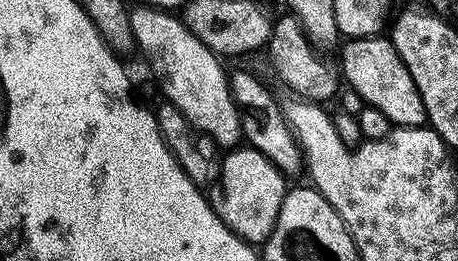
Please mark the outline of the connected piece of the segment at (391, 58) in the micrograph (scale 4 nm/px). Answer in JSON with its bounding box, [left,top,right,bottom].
[338,34,425,128]

